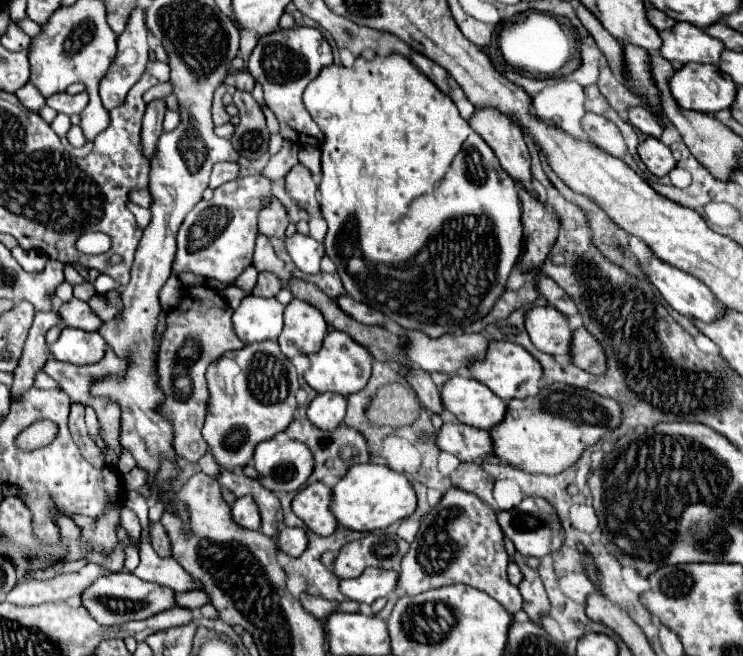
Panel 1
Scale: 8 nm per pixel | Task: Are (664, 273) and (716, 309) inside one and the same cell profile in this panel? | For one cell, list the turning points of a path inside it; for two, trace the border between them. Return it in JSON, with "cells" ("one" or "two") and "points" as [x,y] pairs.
{"cells":"one","points":[[697,294]]}

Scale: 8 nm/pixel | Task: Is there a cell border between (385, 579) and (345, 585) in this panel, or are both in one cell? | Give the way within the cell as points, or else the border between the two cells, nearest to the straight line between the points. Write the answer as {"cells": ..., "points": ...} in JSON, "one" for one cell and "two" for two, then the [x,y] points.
{"cells":"one","points":[[366,586]]}

